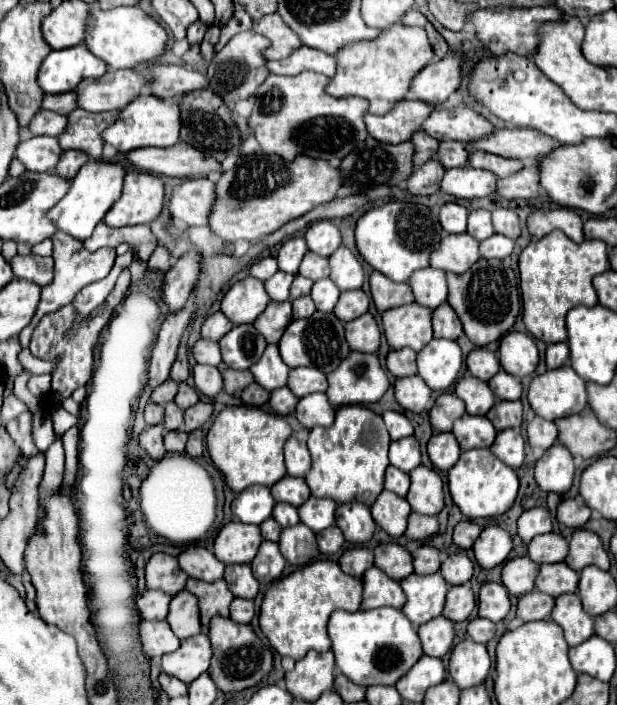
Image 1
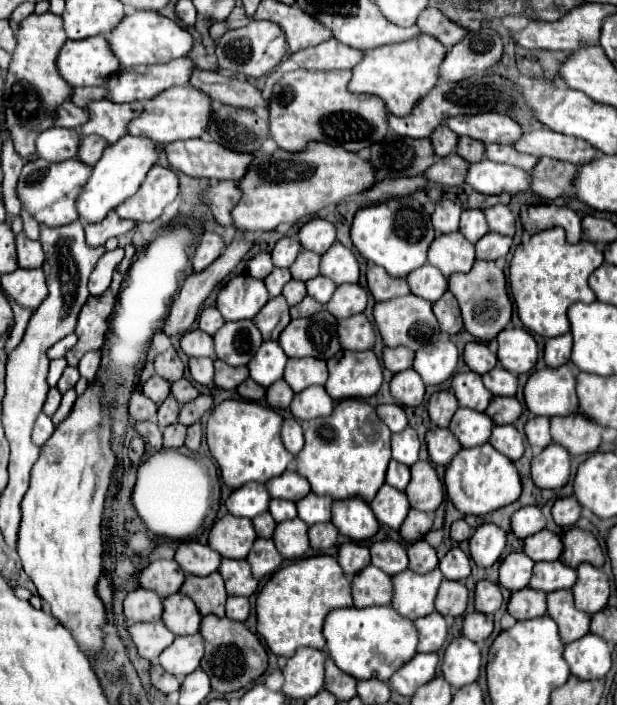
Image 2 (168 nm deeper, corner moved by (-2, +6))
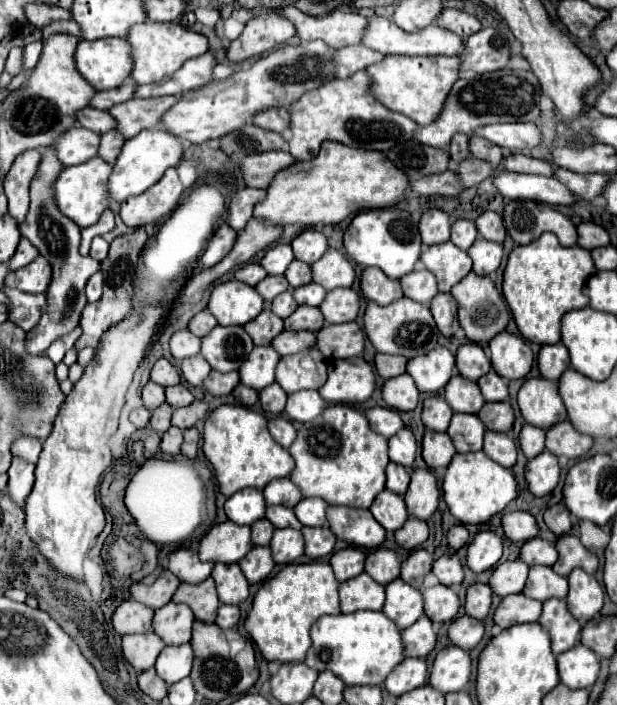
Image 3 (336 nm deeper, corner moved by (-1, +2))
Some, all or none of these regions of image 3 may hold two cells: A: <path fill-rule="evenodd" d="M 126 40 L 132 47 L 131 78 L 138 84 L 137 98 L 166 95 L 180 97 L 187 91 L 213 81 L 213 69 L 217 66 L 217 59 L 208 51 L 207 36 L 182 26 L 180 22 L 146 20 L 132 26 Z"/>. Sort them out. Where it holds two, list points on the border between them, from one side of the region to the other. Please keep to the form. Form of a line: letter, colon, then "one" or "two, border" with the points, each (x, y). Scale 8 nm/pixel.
A: two, border (208, 51), (187, 59), (171, 75), (166, 76), (162, 80), (138, 85)

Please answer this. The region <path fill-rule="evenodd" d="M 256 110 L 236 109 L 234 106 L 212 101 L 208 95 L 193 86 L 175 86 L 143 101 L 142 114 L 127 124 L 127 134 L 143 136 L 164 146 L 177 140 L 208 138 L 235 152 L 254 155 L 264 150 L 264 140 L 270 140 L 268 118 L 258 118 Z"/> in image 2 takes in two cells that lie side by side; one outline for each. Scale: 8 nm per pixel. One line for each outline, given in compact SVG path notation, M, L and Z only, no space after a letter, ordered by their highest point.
M175 86L164 90L164 92L143 101L142 114L133 118L127 124L127 134L131 136L143 136L154 140L155 144L164 146L177 140L188 140L190 138L204 138L212 113L212 99L197 90L193 86Z
M221 102L212 103L212 113L206 130L206 138L225 148L235 152L241 152L254 155L255 152L264 150L262 146L264 140L270 140L268 118L258 118L256 110L253 109L236 109L234 106L223 104Z

